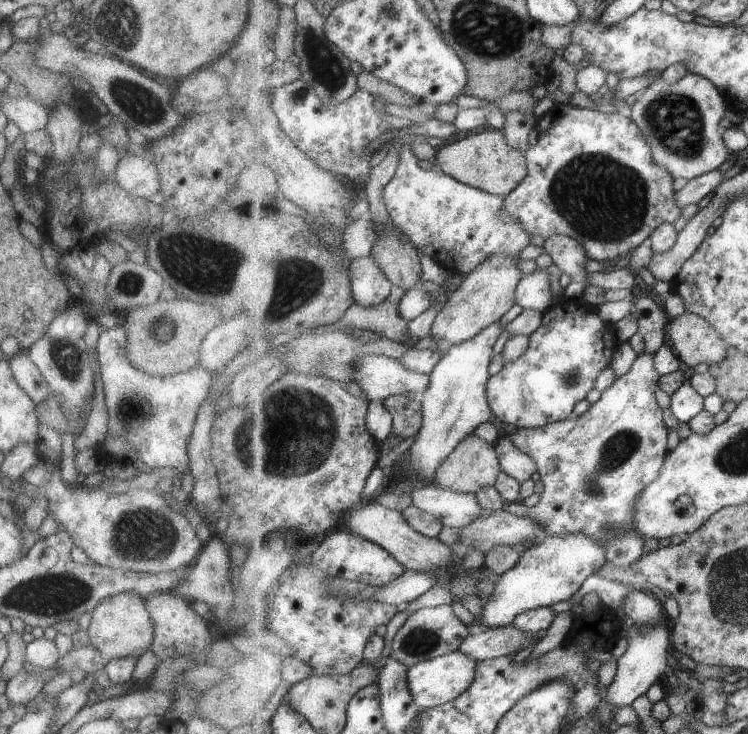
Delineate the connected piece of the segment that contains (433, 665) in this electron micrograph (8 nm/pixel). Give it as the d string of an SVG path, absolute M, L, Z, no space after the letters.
M458 651L423 661L410 667L410 672L408 672L410 690L412 690L421 709L434 709L453 702L472 688L474 680L477 680L478 664L480 664L478 660L472 660L468 654Z

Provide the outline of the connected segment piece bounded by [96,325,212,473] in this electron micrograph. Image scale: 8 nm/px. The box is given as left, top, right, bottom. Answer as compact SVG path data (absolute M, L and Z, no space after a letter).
M124 325L102 331L96 352L100 367L104 369L107 438L126 438L138 452L137 461L145 463L152 470L161 468L169 473L190 471L187 446L197 420L196 410L206 400L212 386L210 372L204 368L194 368L184 374L150 376L142 370L136 370L126 358Z

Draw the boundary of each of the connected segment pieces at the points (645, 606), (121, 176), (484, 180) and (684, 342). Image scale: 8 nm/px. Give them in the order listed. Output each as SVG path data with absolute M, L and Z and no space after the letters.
M639 589L631 592L623 601L625 612L636 624L660 624L668 619L663 597L657 598L650 592Z
M128 153L118 163L114 182L122 190L148 200L159 192L161 181L158 168L152 161Z
M489 126L485 132L441 146L436 167L459 182L504 197L515 192L530 176L527 154L510 144L502 130Z
M685 312L671 320L668 341L680 359L690 367L722 363L729 356L729 345L706 318Z

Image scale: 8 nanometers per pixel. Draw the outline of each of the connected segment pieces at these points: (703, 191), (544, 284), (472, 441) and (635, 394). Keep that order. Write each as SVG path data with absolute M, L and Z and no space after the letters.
M716 170L690 180L682 190L676 192L678 206L684 210L692 204L700 204L706 196L712 194L712 192L715 193L723 184L724 178L726 178L726 172Z
M548 270L525 276L517 291L517 304L524 310L534 309L542 313L548 311L556 302L552 297L552 280Z
M473 433L458 446L455 452L450 454L446 464L440 466L434 485L458 493L478 494L482 488L496 487L502 472L502 462L497 452L497 446L490 442L486 444L486 440L482 440L480 436Z
M652 354L639 355L631 370L607 388L603 392L603 398L583 416L534 429L517 429L517 432L507 436L511 437L524 452L536 458L539 477L545 485L545 491L537 506L528 508L512 505L511 512L530 516L546 524L548 535L551 536L584 532L586 536L600 540L600 544L606 548L609 561L624 572L640 564L646 555L647 540L644 540L638 532L632 532L638 498L646 488L650 487L650 484L658 480L658 476L661 476L665 468L666 456L669 456L670 428L665 420L665 409L660 405L656 394L656 390L661 388L663 376L658 372L654 358Z

